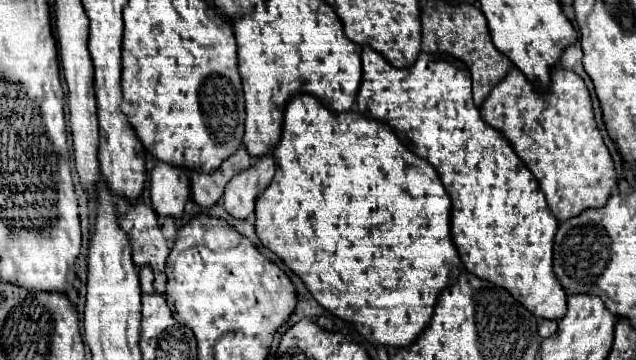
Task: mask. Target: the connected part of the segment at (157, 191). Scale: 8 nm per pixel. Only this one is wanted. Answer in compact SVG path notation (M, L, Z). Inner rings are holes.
M155 162L151 170L151 202L161 216L181 216L185 202L189 200L189 172L167 164Z

